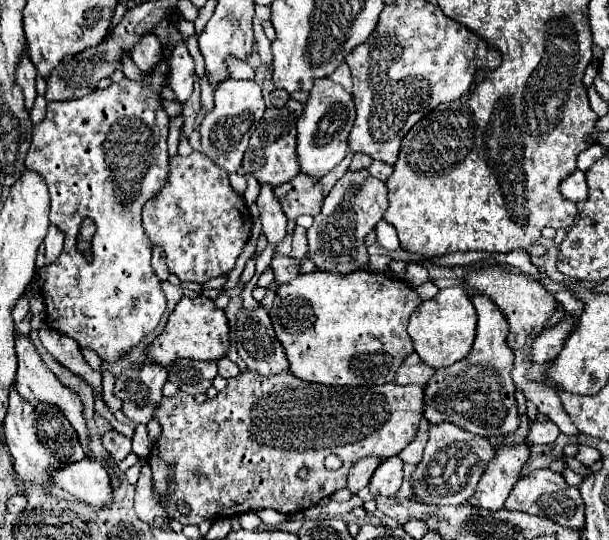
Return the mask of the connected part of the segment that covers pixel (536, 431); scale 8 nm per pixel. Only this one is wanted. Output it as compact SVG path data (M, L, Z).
M532 423L530 425L530 433L528 433L528 443L536 445L536 443L554 443L554 439L560 435L560 429L552 423Z

